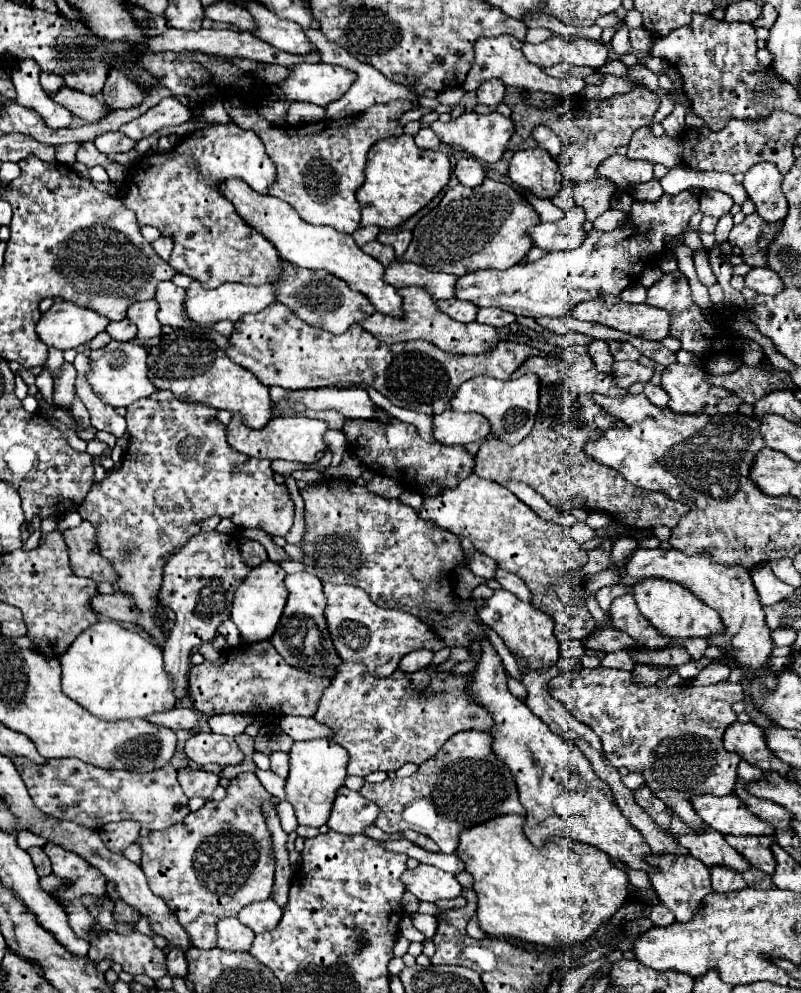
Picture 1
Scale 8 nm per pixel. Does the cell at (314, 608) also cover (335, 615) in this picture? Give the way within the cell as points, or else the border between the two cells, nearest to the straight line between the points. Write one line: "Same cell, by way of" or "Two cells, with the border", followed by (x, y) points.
Two cells, with the border (323, 585), (323, 591), (326, 595), (327, 600), (325, 615), (328, 630), (330, 631), (336, 652), (338, 652), (340, 658), (342, 658), (343, 661)

